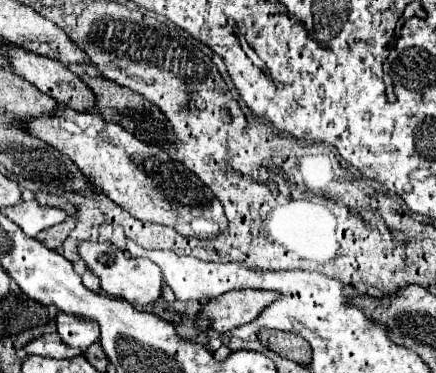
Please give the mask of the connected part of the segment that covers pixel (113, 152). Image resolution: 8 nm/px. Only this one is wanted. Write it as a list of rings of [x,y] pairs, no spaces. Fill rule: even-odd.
[[[60,107],[50,117],[28,119],[26,127],[38,139],[68,155],[106,197],[136,219],[166,225],[180,235],[198,239],[216,237],[228,225],[222,203],[194,173],[160,147],[146,145],[120,125],[102,121],[98,113],[78,113]]]

